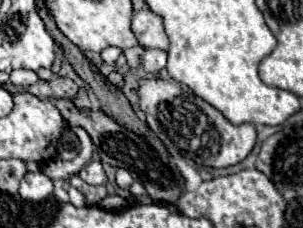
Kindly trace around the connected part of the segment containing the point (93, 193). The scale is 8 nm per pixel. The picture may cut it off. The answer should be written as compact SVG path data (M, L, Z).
M70 175L68 181L70 181L72 187L76 187L80 193L84 193L92 203L98 203L98 201L106 195L106 189L104 189L104 187L92 187L92 185L86 185L86 183L78 181L76 175Z

